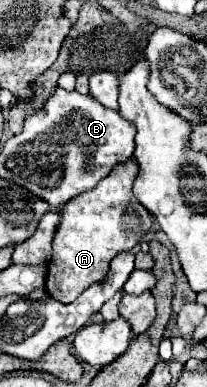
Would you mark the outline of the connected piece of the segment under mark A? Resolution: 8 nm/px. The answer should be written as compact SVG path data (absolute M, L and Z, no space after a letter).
M126 160L112 168L112 172L96 184L96 188L82 192L76 200L68 200L60 210L60 224L52 240L52 258L48 262L46 292L64 304L76 300L86 288L104 280L110 260L128 248L134 248L144 234L150 232L154 216L134 198L132 184L138 174L138 164Z

